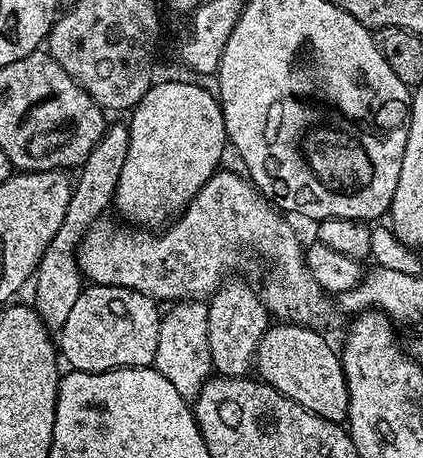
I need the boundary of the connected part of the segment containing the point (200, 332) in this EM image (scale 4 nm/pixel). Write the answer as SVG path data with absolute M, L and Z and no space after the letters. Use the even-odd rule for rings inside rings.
M176 301L169 311L163 312L158 329L158 353L154 364L156 371L182 393L182 397L195 401L202 385L213 374L210 357L210 337L206 337L208 305L204 301Z

